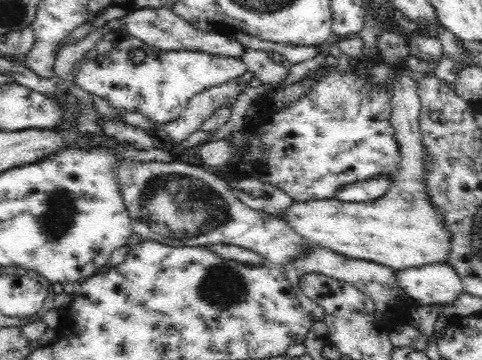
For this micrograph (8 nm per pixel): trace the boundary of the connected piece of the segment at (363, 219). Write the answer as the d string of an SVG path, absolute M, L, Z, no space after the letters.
M402 63L397 66L397 76L395 76L395 82L391 84L389 124L392 126L393 138L398 146L399 168L385 194L372 201L356 203L339 202L334 198L305 201L303 203L293 202L286 212L285 218L283 218L307 243L329 247L329 249L346 257L376 262L378 265L386 266L394 271L421 268L421 266L431 264L449 264L448 256L451 252L451 231L445 225L445 217L441 215L441 209L435 206L435 203L431 201L431 196L427 193L426 150L422 145L418 119L420 113L418 82L409 78L408 71L404 66Z

